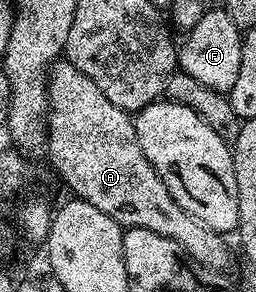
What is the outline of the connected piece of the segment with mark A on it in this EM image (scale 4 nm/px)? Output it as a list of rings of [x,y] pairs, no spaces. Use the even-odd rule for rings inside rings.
[[[56,62],[49,69],[47,81],[47,113],[45,115],[47,143],[46,159],[51,159],[55,172],[72,188],[74,195],[80,200],[89,202],[89,206],[97,206],[101,214],[109,214],[124,229],[140,228],[153,230],[153,234],[161,234],[165,238],[173,238],[185,250],[189,259],[195,261],[200,269],[212,268],[215,272],[223,272],[231,264],[231,248],[226,244],[224,233],[214,232],[209,226],[197,222],[177,202],[165,184],[153,170],[149,158],[145,158],[145,150],[137,142],[135,122],[132,113],[121,110],[121,106],[113,106],[97,85],[90,78],[85,78],[77,66],[66,62]]]

